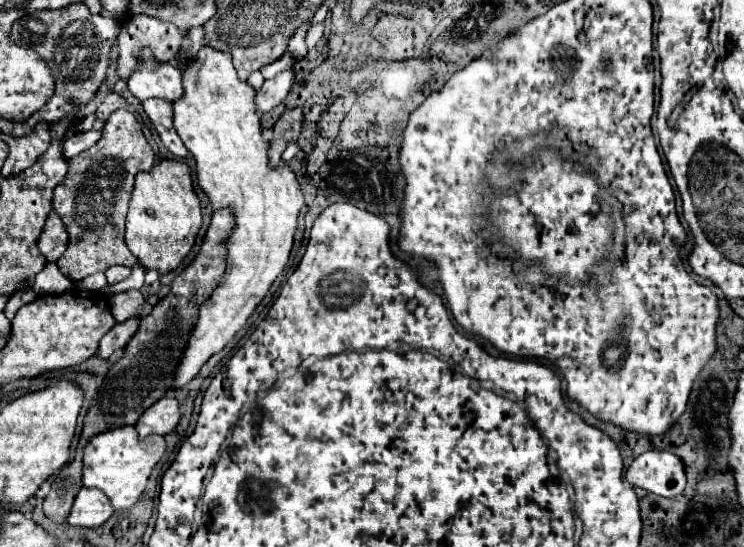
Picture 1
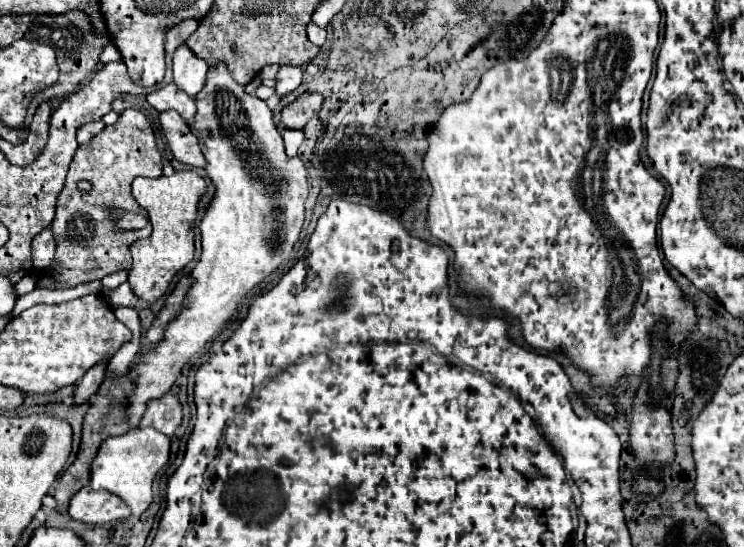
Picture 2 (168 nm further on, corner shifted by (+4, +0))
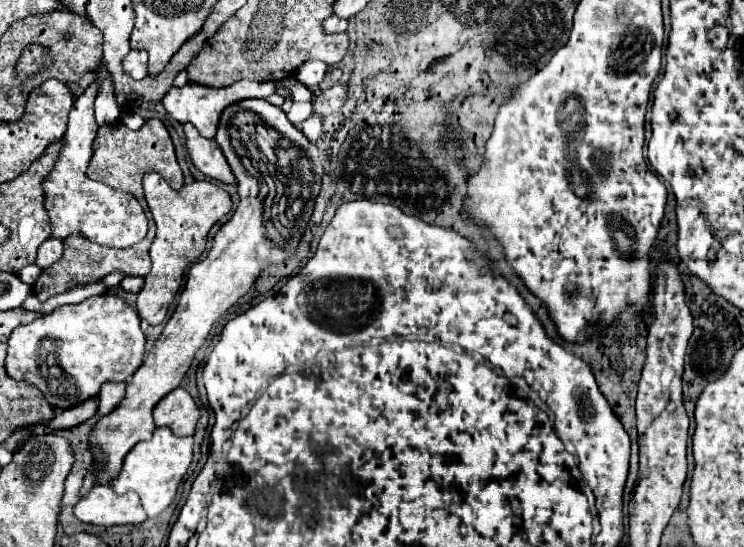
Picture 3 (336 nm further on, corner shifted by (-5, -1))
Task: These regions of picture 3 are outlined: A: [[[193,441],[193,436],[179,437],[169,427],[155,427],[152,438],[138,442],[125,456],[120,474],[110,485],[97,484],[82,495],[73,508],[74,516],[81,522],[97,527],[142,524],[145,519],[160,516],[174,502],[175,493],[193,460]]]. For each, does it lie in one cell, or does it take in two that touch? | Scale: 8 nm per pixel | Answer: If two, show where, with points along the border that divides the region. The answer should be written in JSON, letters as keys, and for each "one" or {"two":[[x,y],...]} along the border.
{"A":{"two":[[110,485],[117,493],[132,490],[138,496],[148,517]]}}

